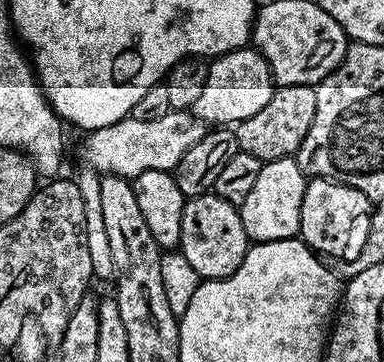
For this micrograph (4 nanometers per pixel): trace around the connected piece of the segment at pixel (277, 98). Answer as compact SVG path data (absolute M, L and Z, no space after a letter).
M313 86L277 87L272 93L270 102L254 114L254 118L246 118L235 125L234 131L240 151L254 154L254 158L262 161L281 160L287 156L295 157L302 146L302 138L306 138L306 130L310 130L310 122L314 122L314 114L318 110L318 98Z

